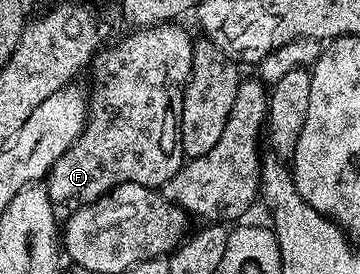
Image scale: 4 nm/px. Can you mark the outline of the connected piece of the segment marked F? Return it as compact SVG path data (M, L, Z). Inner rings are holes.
M178 22L159 23L155 27L141 27L132 30L131 35L119 39L115 44L104 46L93 59L95 75L99 84L89 91L89 110L87 124L83 131L57 157L48 173L45 186L49 201L56 212L70 213L78 207L97 201L102 195L107 195L117 185L136 183L146 187L162 188L185 162L183 146L179 140L181 125L181 109L183 94L193 69L193 53L195 43L191 35Z

